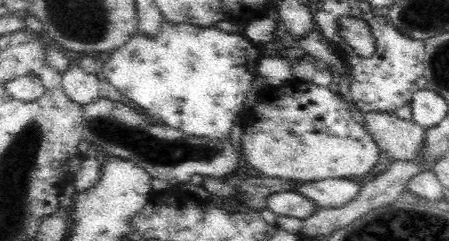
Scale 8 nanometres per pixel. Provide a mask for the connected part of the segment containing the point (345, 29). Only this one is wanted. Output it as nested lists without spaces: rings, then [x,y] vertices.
[[[341,17],[339,34],[361,57],[369,58],[375,53],[375,35],[365,21],[357,17]]]

